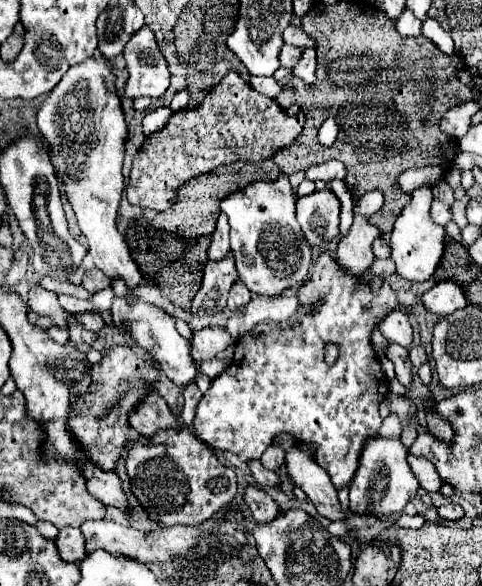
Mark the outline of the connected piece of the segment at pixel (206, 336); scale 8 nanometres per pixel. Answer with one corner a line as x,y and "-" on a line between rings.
206,327
202,331
192,333
190,339
190,353
196,365
214,359
216,353
220,353
222,349
226,349
232,343
230,335
226,333
226,329
222,327

